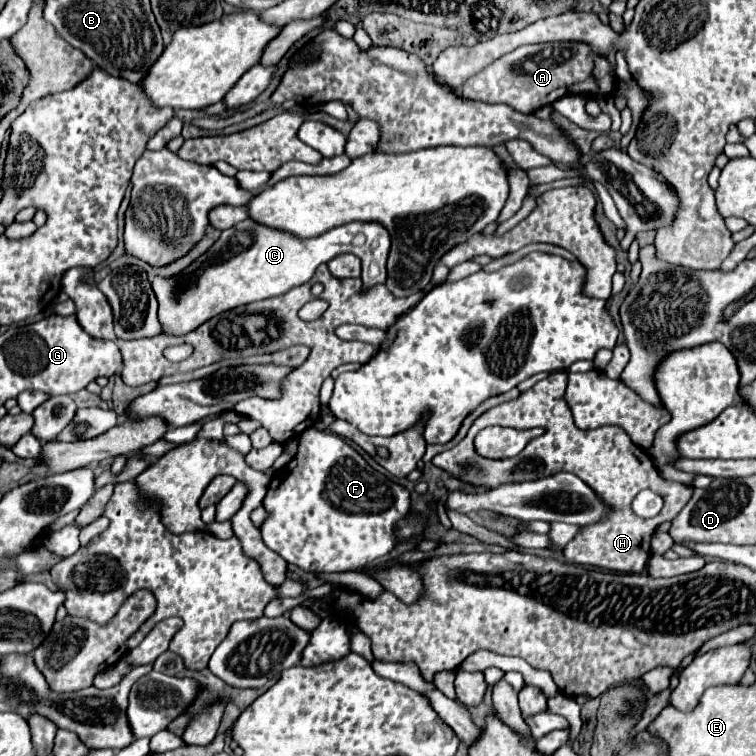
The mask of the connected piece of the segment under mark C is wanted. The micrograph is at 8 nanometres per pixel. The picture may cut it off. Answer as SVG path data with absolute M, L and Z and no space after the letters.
M247 217L231 229L225 229L219 241L181 275L171 279L155 277L153 291L159 303L157 319L163 325L163 333L185 335L223 311L277 297L301 283L307 283L321 263L327 263L343 253L353 253L361 259L363 286L365 289L373 287L377 283L385 283L389 247L389 231L373 221L345 223L321 233L321 237L303 239L293 237L291 233L281 233L279 229L269 229L267 225Z

